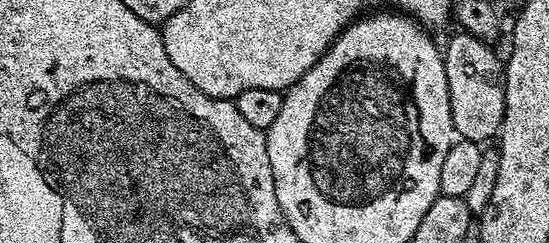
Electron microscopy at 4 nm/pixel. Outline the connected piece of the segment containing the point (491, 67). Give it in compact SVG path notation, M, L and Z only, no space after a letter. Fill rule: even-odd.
M456 33L443 48L444 68L446 69L446 85L450 89L450 117L454 121L457 136L475 143L487 144L488 138L495 136L504 120L504 72L505 64L496 56L491 42L479 39L467 33Z

